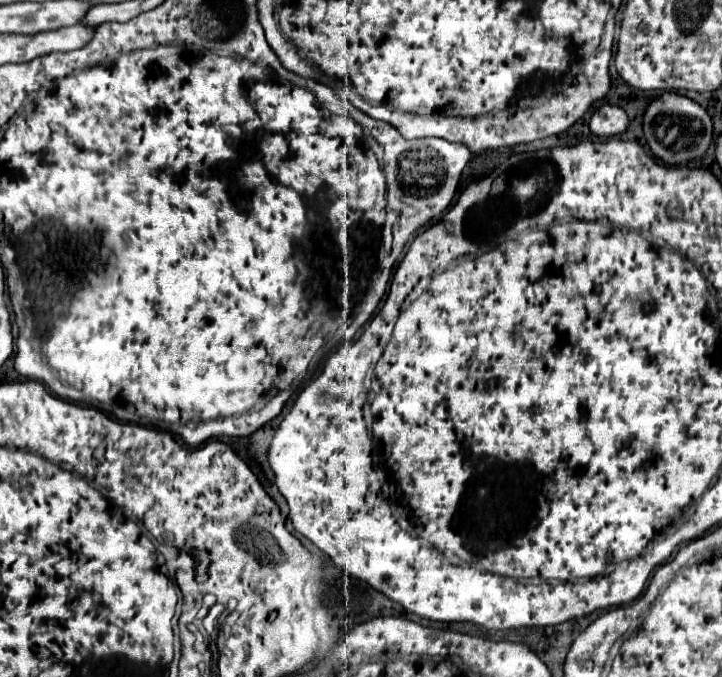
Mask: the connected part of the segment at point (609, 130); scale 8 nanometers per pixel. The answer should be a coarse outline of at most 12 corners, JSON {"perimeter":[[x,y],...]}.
{"perimeter":[[604,105],[594,111],[590,131],[612,137],[628,129],[622,107]]}

